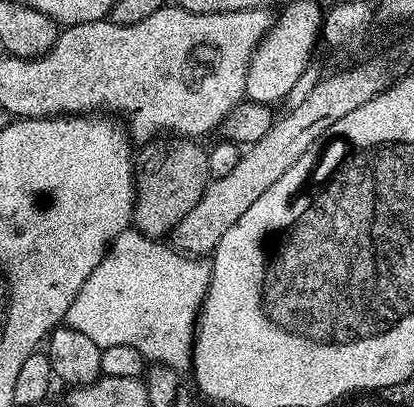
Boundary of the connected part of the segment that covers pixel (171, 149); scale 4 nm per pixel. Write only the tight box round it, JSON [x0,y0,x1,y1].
[133,137,210,241]

